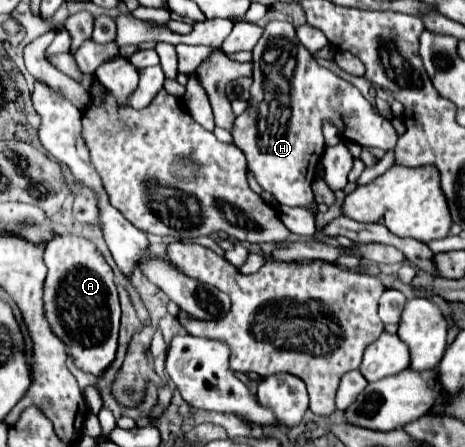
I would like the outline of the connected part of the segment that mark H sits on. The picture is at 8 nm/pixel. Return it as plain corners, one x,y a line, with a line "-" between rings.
270,21
254,49
254,83
248,107
234,123
234,143
246,155
250,171
254,171
264,191
272,193
280,205
306,207
316,215
312,193
316,161
324,153
322,121
332,121
344,139
362,147
378,147
390,151
396,147
398,133
390,121
374,113
362,93
320,67
306,47
298,41
288,21

